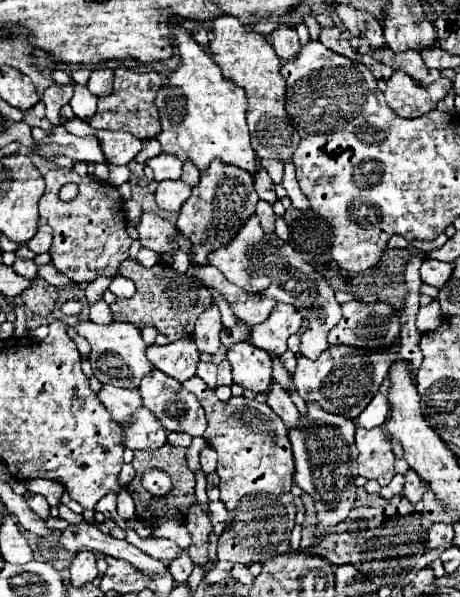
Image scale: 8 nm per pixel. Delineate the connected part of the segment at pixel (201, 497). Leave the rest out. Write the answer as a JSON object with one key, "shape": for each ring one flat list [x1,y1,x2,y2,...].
{"shape":[[200,469,196,471,196,499,208,513,208,497,206,497,206,473]]}

